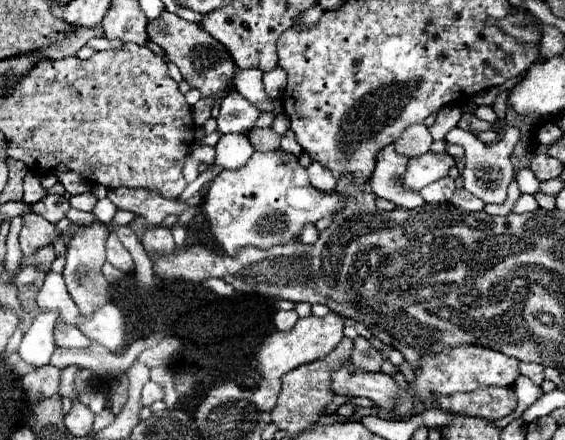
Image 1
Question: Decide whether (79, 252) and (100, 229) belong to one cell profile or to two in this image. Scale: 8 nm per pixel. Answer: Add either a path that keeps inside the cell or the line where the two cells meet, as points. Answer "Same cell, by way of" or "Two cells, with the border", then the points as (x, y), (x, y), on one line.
Same cell, by way of (89, 242)

